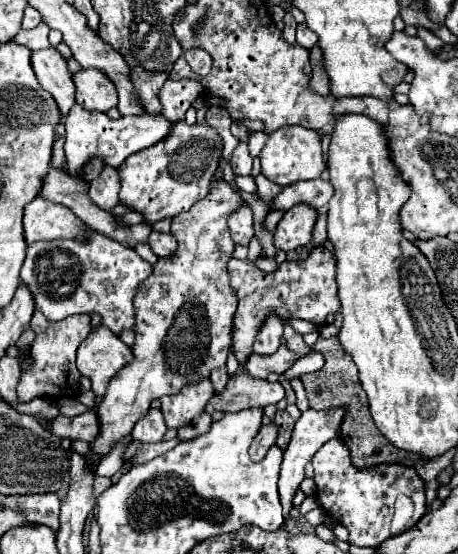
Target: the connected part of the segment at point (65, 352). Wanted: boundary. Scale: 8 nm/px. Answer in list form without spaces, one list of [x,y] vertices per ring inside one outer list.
[[[40,311],[34,313],[30,327],[36,333],[36,339],[28,351],[30,365],[22,371],[18,381],[18,401],[30,403],[36,397],[46,399],[62,399],[62,397],[76,397],[80,391],[80,371],[76,369],[76,349],[92,331],[88,315],[70,315],[62,321],[48,321]]]

